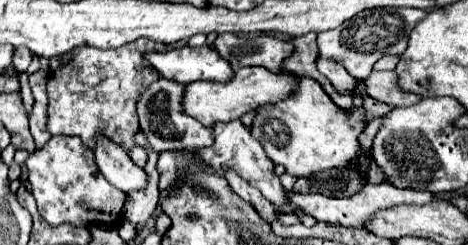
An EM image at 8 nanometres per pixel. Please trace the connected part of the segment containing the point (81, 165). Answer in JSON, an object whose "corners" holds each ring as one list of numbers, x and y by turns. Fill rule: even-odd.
{"corners":[[63,135,51,137,41,149,29,155,25,165,29,169,31,193,37,201,37,209,49,225,69,223,73,227,89,227,103,223,115,227,119,223,127,193,117,191,117,187,101,175,91,149,87,149,81,139]]}

